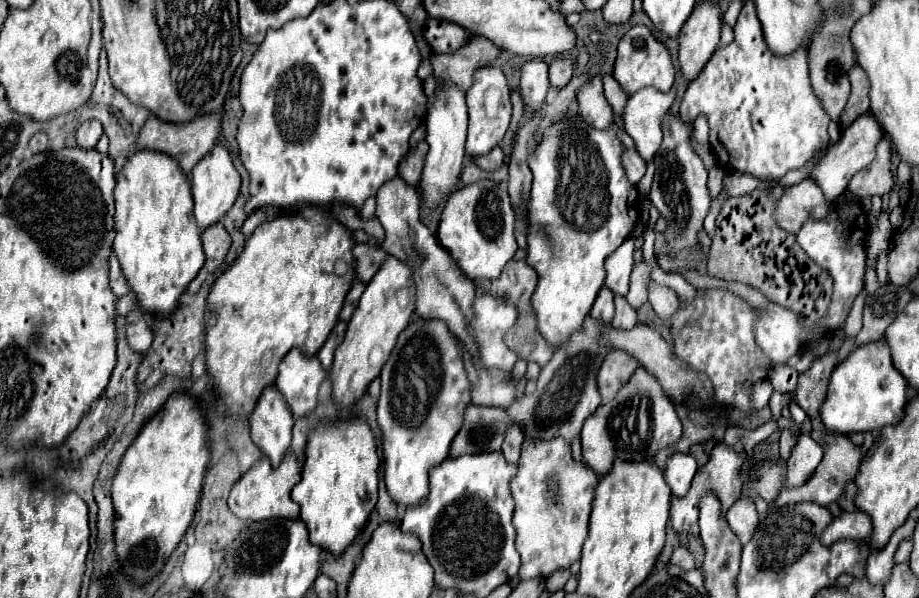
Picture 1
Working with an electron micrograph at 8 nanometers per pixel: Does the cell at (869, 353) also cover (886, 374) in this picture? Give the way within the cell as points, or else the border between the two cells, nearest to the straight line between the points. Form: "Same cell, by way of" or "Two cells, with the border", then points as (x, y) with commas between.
Same cell, by way of (886, 361)

